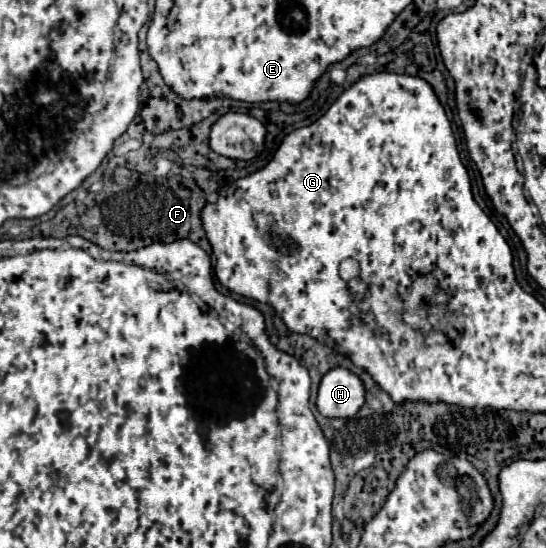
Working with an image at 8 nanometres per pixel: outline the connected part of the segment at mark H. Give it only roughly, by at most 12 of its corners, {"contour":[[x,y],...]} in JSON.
{"contour":[[336,367],[322,377],[316,405],[324,417],[354,417],[364,383]]}

